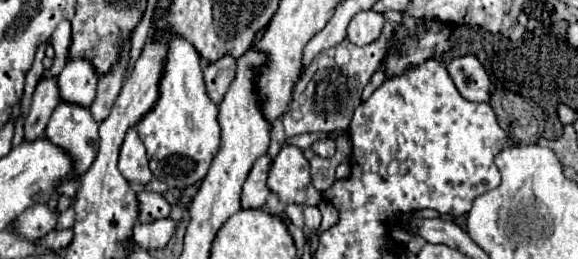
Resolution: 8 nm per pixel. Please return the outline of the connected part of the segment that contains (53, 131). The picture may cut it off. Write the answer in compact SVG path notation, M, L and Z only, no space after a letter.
M60 103L54 109L54 113L52 113L52 117L50 117L48 125L46 125L44 137L48 141L52 141L54 145L58 145L68 155L72 155L72 173L68 173L68 177L62 179L62 181L80 177L92 165L92 161L96 159L98 141L100 141L100 137L98 137L98 123L92 119L90 109L86 109L86 107L76 107L76 105L70 105L70 103Z

